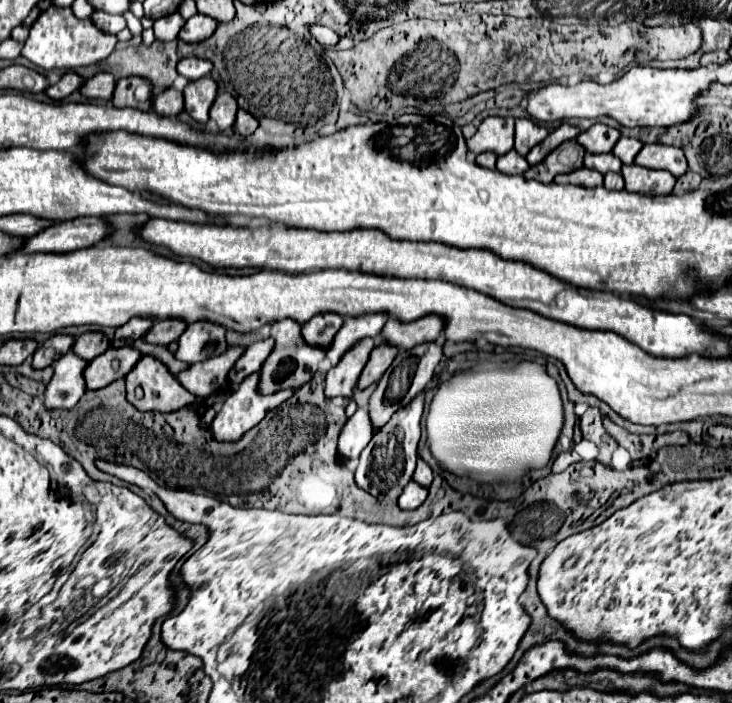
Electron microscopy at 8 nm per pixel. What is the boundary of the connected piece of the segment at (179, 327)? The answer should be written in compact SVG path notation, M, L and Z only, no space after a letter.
M163 320L161 324L153 324L153 328L145 334L145 340L149 344L169 346L171 342L179 340L179 336L185 332L187 324L181 324L179 320Z

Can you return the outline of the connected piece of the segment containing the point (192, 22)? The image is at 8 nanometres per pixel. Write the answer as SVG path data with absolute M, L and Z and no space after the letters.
M195 14L181 28L179 40L187 42L187 44L197 44L201 40L207 40L215 32L215 28L217 28L217 22L215 20L209 20L205 16L201 16L201 14Z

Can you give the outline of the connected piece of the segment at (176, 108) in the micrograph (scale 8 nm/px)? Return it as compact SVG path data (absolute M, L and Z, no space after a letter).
M173 86L165 88L153 98L153 110L161 112L161 116L177 116L183 110L183 94Z

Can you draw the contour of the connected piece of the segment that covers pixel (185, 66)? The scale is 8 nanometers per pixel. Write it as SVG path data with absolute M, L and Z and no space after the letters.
M185 58L177 64L177 72L181 76L185 76L189 82L207 76L211 72L211 68L213 68L213 64L209 60L201 60L201 58Z

